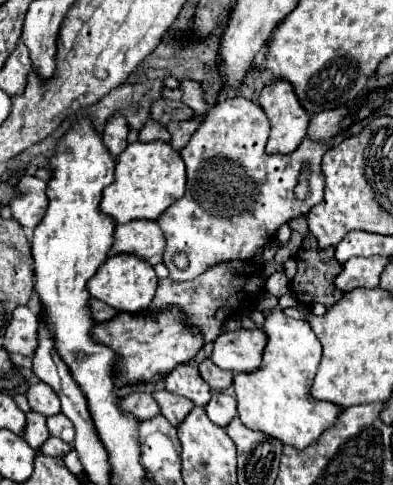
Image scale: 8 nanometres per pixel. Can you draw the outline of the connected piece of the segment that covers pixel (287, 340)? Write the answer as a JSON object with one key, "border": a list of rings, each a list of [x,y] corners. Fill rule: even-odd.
{"border":[[[274,308],[266,316],[262,330],[268,336],[262,366],[256,372],[234,376],[238,416],[248,428],[260,430],[278,438],[282,444],[302,450],[332,426],[340,410],[338,406],[332,406],[332,402],[320,402],[308,394],[308,384],[320,364],[322,346],[308,322],[284,316],[280,308]]]}

